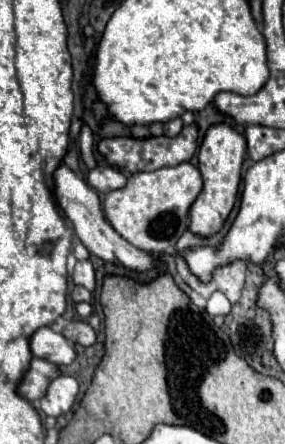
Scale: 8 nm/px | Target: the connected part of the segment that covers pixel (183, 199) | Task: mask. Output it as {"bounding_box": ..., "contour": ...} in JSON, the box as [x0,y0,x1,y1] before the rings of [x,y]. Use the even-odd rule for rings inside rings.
{"bounding_box":[104,163,202,251],"contour":[[[192,163],[160,167],[150,173],[134,173],[126,187],[104,197],[104,215],[130,245],[144,251],[170,251],[188,229],[188,209],[202,191],[202,175]]]}

